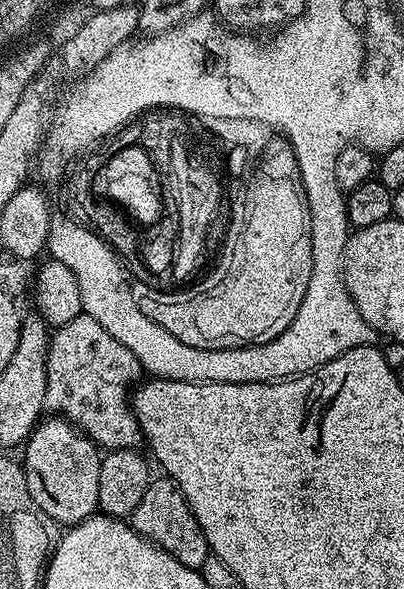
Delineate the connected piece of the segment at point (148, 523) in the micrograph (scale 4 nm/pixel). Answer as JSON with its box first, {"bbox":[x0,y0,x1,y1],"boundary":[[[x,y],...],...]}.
{"bbox":[129,479,209,570],"boundary":[[[152,479],[150,486],[145,490],[145,495],[141,498],[141,503],[137,505],[137,510],[133,510],[129,523],[137,535],[143,536],[149,543],[156,544],[158,548],[177,558],[177,562],[196,570],[202,569],[209,555],[205,534],[185,494],[181,494],[174,480],[162,479]]]}

